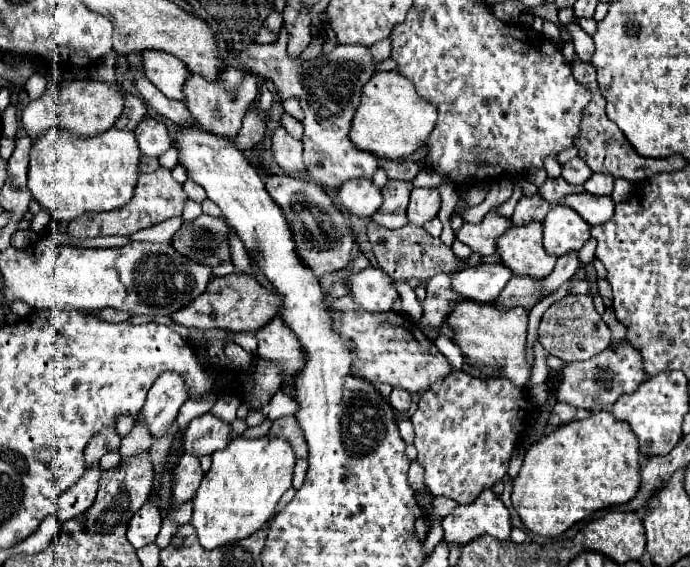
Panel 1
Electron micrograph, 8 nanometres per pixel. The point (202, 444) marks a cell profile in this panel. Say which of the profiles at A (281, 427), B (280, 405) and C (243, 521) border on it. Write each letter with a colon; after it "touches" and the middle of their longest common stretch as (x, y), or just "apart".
A: apart
B: apart
C: touches (224, 448)

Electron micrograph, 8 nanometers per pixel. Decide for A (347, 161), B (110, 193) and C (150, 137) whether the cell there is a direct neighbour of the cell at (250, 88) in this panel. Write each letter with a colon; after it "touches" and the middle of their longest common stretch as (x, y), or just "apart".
A: touches (248, 72)
B: apart
C: apart

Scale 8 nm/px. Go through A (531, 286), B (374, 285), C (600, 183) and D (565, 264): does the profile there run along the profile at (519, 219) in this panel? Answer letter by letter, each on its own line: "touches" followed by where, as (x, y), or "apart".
A: apart
B: apart
C: apart
D: apart

